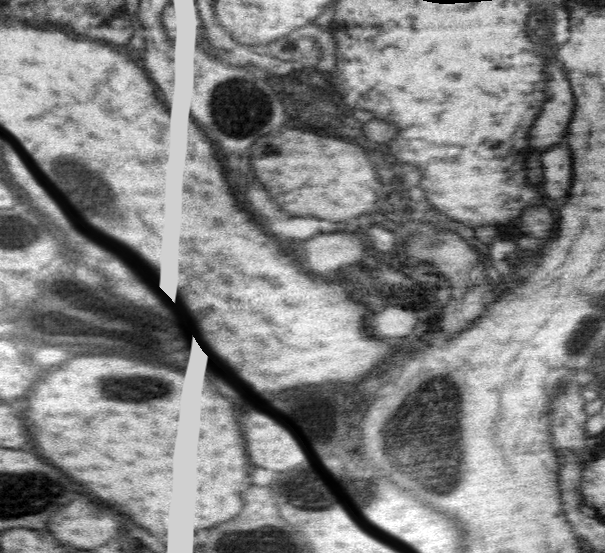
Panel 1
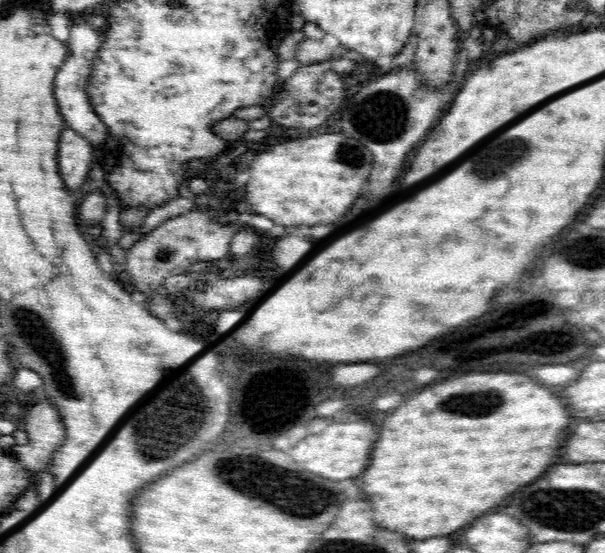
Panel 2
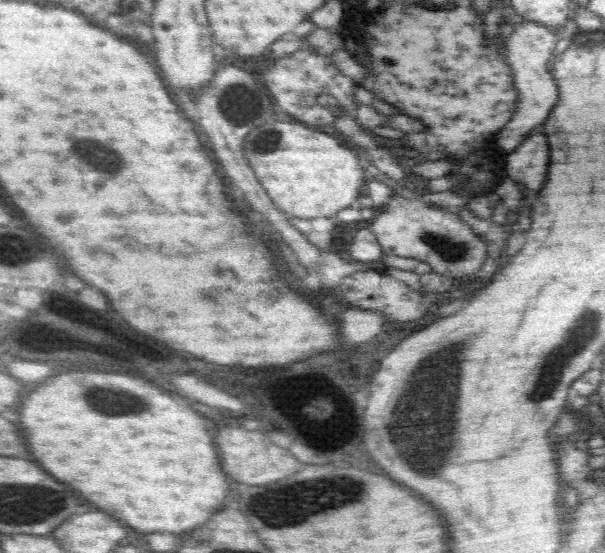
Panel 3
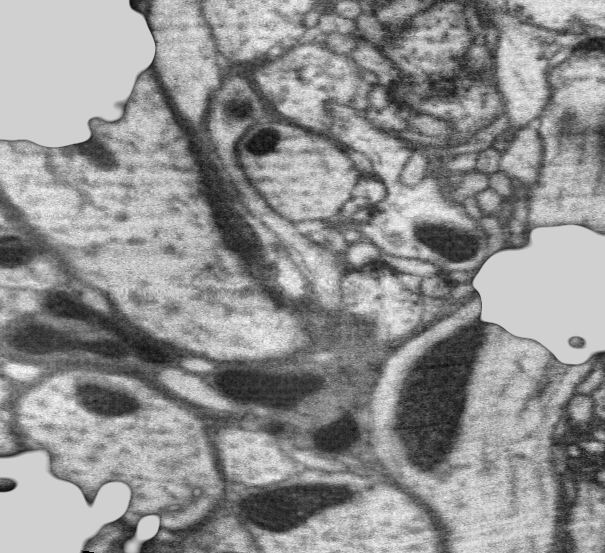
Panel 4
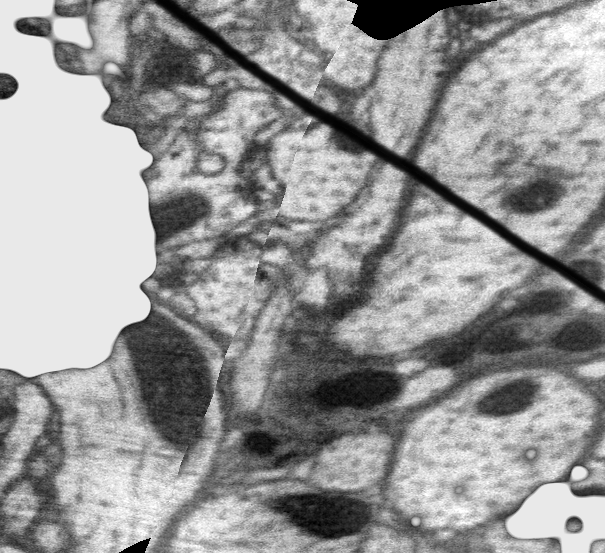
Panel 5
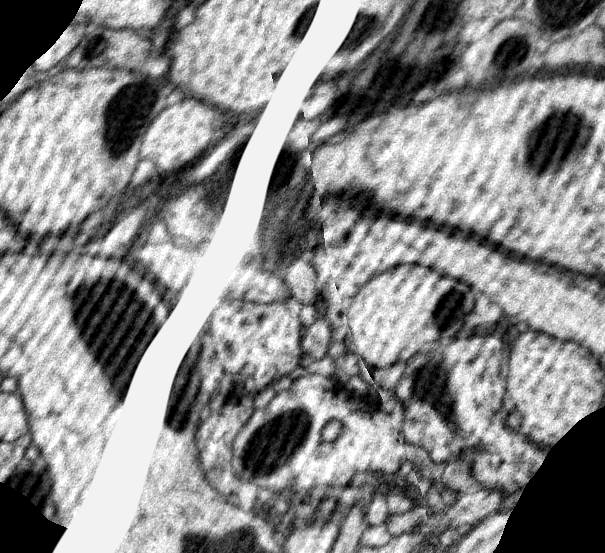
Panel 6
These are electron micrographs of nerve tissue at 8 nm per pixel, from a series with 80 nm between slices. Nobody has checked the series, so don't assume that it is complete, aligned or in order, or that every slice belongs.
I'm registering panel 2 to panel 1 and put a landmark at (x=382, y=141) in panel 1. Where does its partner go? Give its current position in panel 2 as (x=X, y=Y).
(x=239, y=139)

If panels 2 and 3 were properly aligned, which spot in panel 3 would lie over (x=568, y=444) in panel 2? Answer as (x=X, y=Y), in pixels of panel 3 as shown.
(x=24, y=439)

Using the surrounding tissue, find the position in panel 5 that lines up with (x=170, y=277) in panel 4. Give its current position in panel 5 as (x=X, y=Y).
(x=437, y=276)

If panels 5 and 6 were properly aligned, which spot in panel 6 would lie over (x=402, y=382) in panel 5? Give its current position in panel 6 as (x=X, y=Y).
(x=297, y=154)

